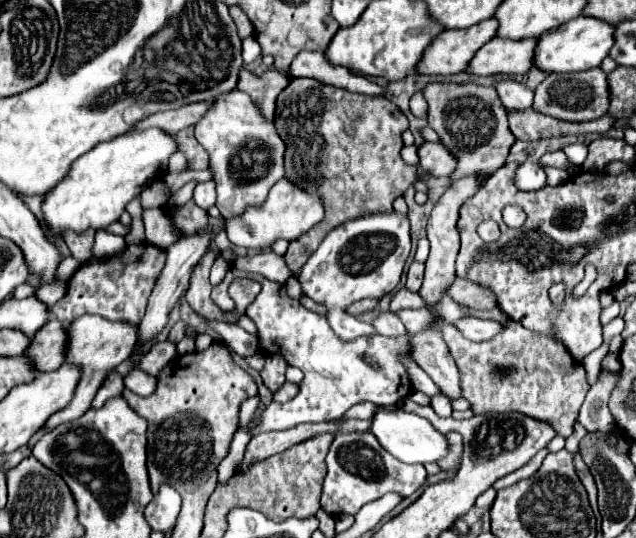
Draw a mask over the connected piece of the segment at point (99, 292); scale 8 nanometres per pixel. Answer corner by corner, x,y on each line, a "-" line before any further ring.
146,241
142,245
128,245
122,253
114,257
90,259
74,271
66,295
52,307
52,313
66,323
86,313
102,315
104,319
110,321
140,323
148,305
148,297
164,263
166,263
166,251

